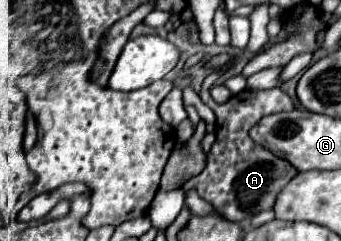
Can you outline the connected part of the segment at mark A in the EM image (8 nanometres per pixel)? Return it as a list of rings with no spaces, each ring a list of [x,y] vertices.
[[[206,85],[202,87],[200,95],[204,103],[216,113],[216,125],[218,125],[216,143],[208,153],[208,165],[204,167],[204,171],[192,181],[188,181],[184,189],[196,187],[198,195],[208,203],[212,203],[214,209],[218,209],[218,213],[222,213],[224,217],[230,217],[230,221],[250,223],[250,219],[256,213],[274,207],[278,193],[296,177],[298,169],[294,169],[290,161],[274,153],[268,153],[268,149],[252,141],[248,131],[266,115],[294,109],[294,103],[286,93],[280,91],[280,87],[264,89],[264,91],[244,89],[238,95],[232,95],[222,105],[218,105],[210,97]]]

